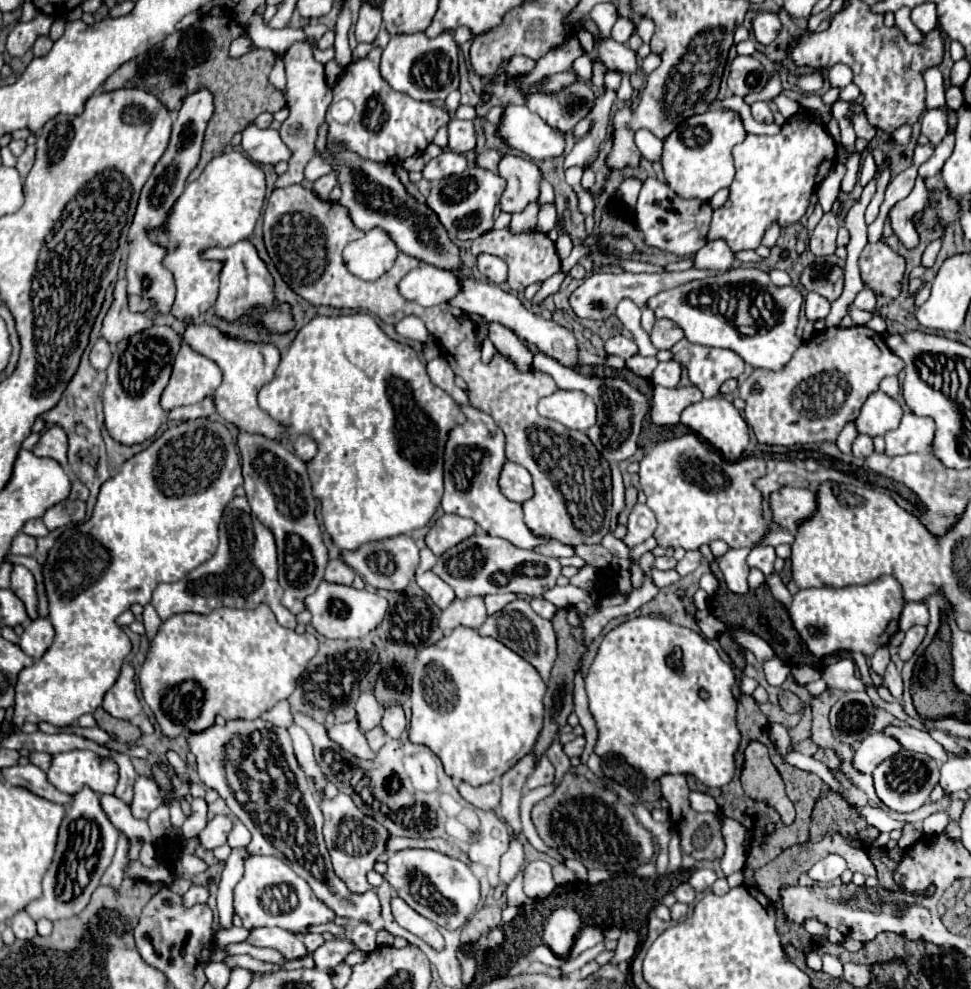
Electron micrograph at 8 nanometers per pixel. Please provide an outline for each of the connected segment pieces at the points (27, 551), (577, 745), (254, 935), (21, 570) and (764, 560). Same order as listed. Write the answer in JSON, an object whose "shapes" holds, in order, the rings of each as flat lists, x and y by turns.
{"shapes":[[[18,532,10,546,12,554,22,554,22,556,30,556,34,550,36,550,36,540,24,532]],[[578,736,578,738,574,738,572,742,564,744,564,752,566,752,570,758,572,758,572,756,580,756,582,750,584,750,584,746,586,746,586,738,584,738,584,736]],[[254,928,246,942,252,946,258,946,258,948,274,948,274,950,282,952,282,956,286,960,308,956,308,950,304,946,302,938,292,932,286,932,282,928]],[[14,566,12,570,12,592,24,602,26,610,28,610,28,616,34,620,38,618,38,612,36,612,36,582,34,582,34,576,30,574,28,568,24,566]],[[756,546,748,554,748,560,746,562,748,562,748,566,762,570,764,574,770,574,770,572,774,572,774,568,772,568,774,558,776,558,776,554,774,554,774,548,772,546]]]}

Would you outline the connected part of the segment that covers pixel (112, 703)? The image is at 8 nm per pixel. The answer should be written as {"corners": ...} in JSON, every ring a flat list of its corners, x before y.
{"corners":[[124,662,120,678,116,684,106,692,102,708,112,714,114,718,122,720,134,720,138,714,142,714,142,704,136,694,136,682,134,682,134,666,130,662]]}

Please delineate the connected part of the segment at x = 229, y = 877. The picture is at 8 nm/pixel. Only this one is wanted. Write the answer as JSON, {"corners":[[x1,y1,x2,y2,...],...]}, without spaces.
{"corners":[[232,848,232,854,226,860,226,868,222,872,222,880,218,884,218,894,216,894,218,896,218,926,222,930,232,928,232,916,234,916,232,890,242,878,246,858,248,858,246,848]]}

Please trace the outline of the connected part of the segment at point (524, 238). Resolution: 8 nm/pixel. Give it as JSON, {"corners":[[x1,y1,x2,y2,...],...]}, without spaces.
{"corners":[[510,226,502,230,490,230,472,242,472,254,478,256,480,252,494,254,508,264,508,286,516,292,524,292,526,286,534,282,544,282,546,278,550,278,560,270,560,258,554,242,548,238,548,234,538,230,528,230,520,234,514,234]]}

